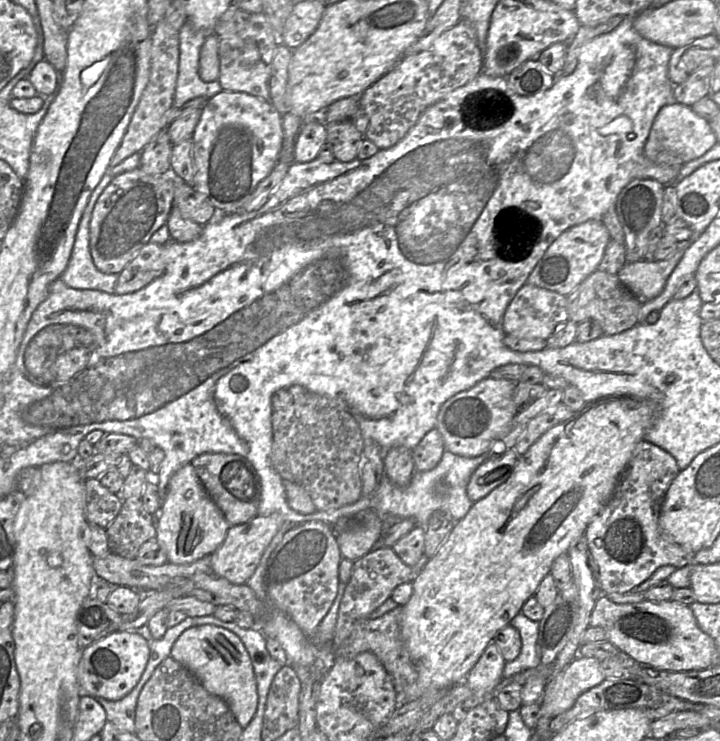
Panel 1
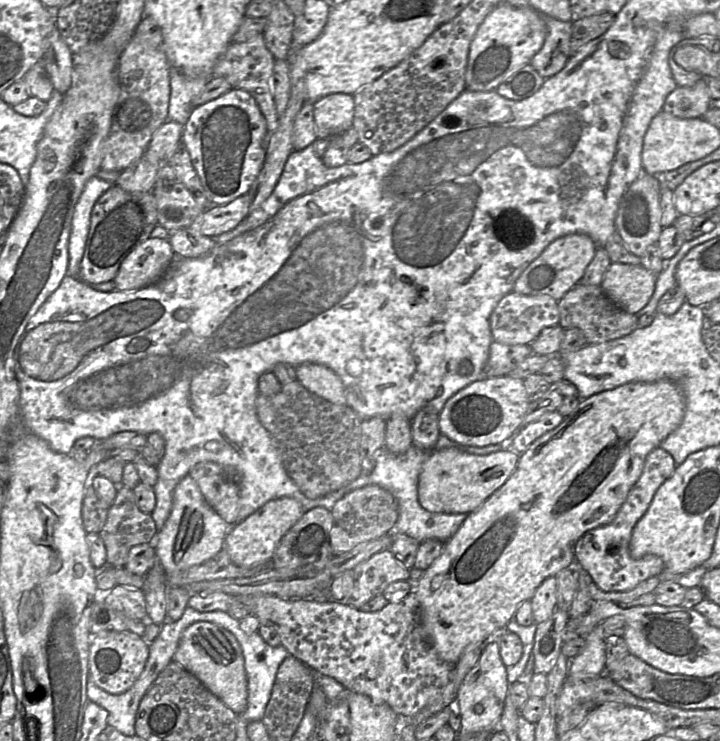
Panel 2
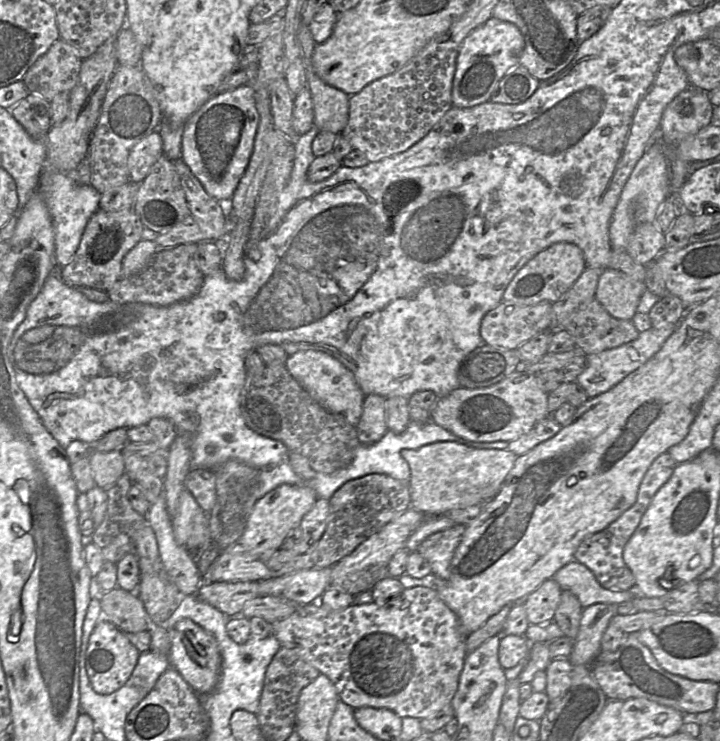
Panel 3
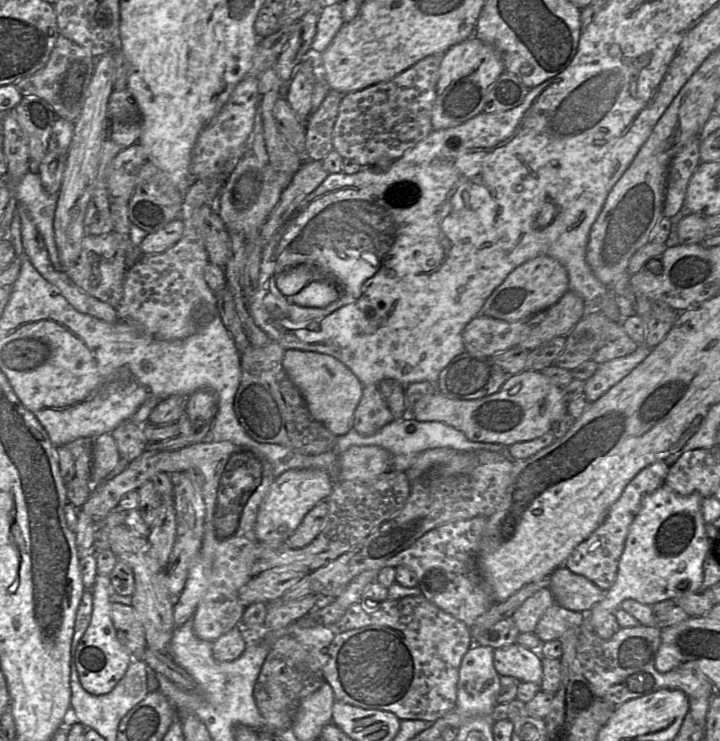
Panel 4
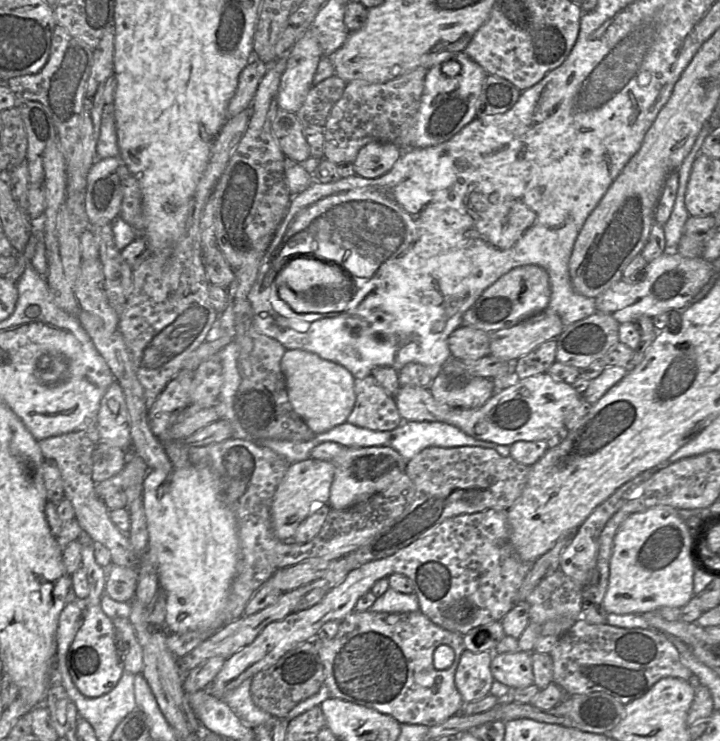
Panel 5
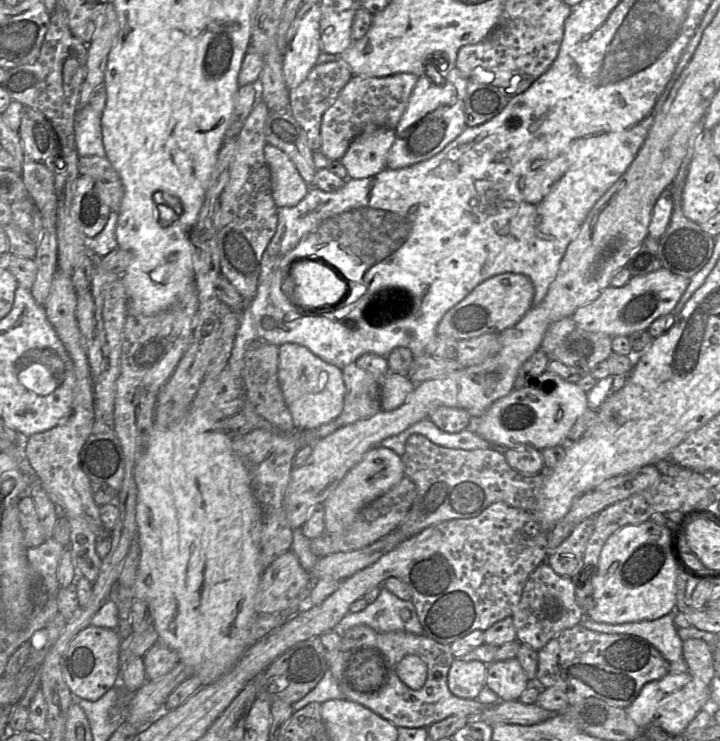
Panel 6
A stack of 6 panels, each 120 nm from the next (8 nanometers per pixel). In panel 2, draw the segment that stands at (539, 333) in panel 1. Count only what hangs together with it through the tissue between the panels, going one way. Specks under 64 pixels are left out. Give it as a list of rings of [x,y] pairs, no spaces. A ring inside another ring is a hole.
[[[516,292],[505,295],[489,317],[494,341],[508,345],[531,344],[546,328],[559,325],[558,301],[548,295],[529,296]]]

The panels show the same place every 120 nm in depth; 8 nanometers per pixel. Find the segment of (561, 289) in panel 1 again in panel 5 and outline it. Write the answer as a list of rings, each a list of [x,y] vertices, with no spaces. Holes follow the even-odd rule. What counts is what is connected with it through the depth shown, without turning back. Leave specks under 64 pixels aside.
[[[532,264],[516,267],[484,290],[476,302],[464,313],[462,325],[485,332],[510,328],[546,310],[550,296],[549,274],[544,268]]]

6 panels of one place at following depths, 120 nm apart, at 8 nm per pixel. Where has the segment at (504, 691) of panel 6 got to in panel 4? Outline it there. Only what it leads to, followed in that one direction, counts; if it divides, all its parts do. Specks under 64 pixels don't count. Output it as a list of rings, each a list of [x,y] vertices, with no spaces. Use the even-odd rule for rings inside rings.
[[[511,644],[494,650],[493,664],[502,677],[510,676],[521,682],[540,686],[543,678],[542,656],[520,644]]]

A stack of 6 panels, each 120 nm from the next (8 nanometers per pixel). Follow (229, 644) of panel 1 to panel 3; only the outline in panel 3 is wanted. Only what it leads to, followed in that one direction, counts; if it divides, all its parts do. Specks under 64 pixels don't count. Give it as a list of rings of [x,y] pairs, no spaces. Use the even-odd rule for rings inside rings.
[[[189,618],[180,620],[174,627],[169,653],[173,666],[198,694],[208,694],[216,687],[220,674],[222,657],[216,637]]]

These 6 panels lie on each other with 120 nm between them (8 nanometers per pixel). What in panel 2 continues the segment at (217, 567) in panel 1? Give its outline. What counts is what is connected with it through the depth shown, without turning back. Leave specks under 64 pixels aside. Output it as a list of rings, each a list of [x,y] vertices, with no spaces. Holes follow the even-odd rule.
[[[293,498],[271,500],[242,522],[231,525],[225,538],[224,548],[235,565],[246,568],[260,567],[271,562],[282,537],[304,513],[301,503]]]

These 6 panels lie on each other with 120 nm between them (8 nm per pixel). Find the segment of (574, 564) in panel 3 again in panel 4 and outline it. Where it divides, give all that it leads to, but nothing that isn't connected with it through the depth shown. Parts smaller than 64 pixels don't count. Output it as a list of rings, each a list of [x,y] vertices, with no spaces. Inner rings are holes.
[[[560,566],[551,574],[550,590],[555,604],[576,612],[588,613],[599,603],[605,591],[584,576]]]

